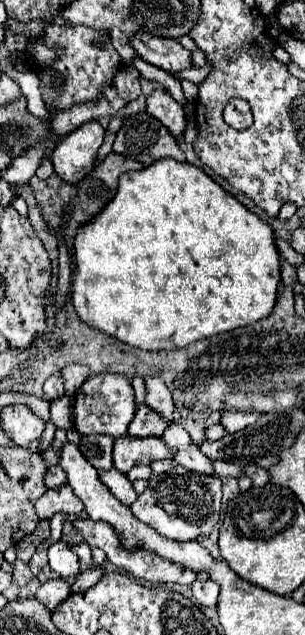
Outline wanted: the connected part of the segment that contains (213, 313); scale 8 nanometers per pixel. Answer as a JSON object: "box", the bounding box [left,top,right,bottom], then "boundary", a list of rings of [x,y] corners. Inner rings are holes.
{"box":[71,158,281,350],"boundary":[[[163,158],[163,162],[155,162],[139,172],[123,174],[123,178],[119,178],[119,194],[115,194],[115,198],[107,204],[107,210],[103,210],[103,214],[99,214],[99,218],[91,222],[91,226],[87,226],[87,230],[83,230],[79,238],[75,238],[75,276],[71,292],[73,292],[73,306],[79,318],[83,318],[83,322],[87,322],[89,326],[95,326],[97,330],[103,330],[105,334],[141,350],[177,350],[191,342],[209,338],[213,334],[229,332],[267,318],[277,300],[279,280],[281,280],[281,260],[279,250],[275,246],[275,234],[271,224],[267,224],[249,208],[245,208],[237,198],[233,198],[215,180],[211,180],[201,168],[187,162]]]}

